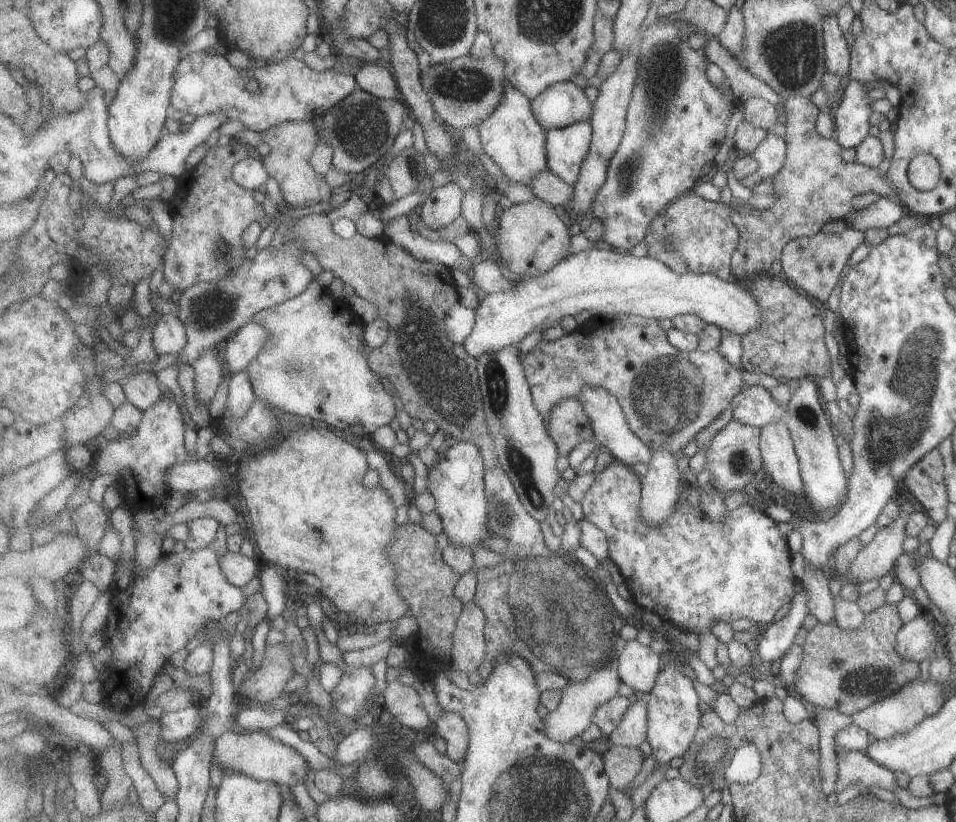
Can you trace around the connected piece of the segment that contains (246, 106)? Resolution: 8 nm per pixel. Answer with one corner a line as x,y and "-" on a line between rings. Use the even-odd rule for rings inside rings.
207,51
189,53
181,59
175,76
172,110
198,117
209,113
225,113
228,119
241,121
245,128
260,133
287,121
319,119
358,88
356,75
337,74
331,69
315,72
303,60
294,57
246,70
231,66
225,54
209,54
-
249,80
255,80
258,89
253,92
247,90

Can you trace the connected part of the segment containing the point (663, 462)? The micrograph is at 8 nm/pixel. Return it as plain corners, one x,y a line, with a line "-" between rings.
665,449
655,451
648,471
642,477
640,511
648,525
658,527
665,522
680,499
678,456

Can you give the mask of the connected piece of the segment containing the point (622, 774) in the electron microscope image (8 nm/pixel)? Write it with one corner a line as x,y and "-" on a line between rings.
612,745
602,755
611,783
617,790
625,792
625,788
629,788
631,780
635,780
643,768
644,759
641,750
625,745

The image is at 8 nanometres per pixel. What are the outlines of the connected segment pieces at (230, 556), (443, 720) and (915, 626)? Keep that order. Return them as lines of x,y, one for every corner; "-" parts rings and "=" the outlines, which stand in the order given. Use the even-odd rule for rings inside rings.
227,551
220,556
220,565
227,580
235,586
244,587
259,575
259,565
255,557
248,558
241,553
=
443,709
441,716
434,723
434,728
437,736
447,741
448,757
455,762
463,763
468,756
470,745
470,730
464,717
=
917,615
908,623
904,623
896,632
893,648
900,659
919,662
927,658
935,648
935,636
929,624

